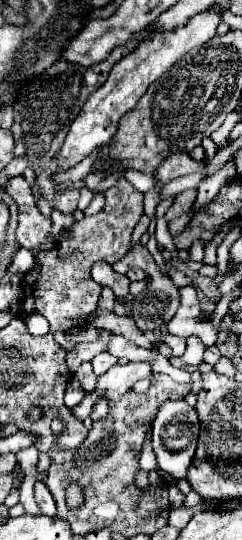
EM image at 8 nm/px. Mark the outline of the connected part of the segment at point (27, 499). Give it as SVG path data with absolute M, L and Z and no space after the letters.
M24 477L20 487L19 502L23 505L25 513L28 513L29 515L39 515L39 513L41 513L39 507L37 507L37 503L35 503L34 485L35 483L31 483L31 481L25 481Z

